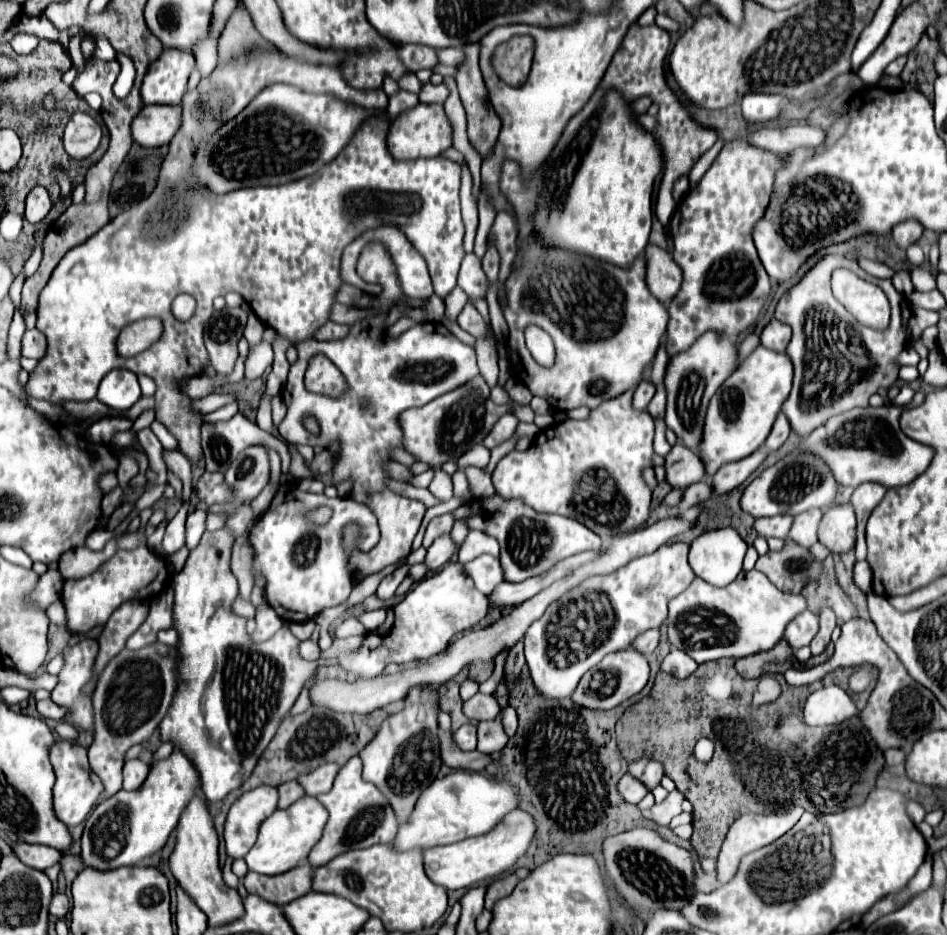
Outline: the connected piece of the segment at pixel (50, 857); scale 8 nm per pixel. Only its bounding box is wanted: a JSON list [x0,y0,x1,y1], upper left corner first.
[14,842,62,872]

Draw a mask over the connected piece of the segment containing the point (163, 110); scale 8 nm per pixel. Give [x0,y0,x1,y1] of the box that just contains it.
[134,106,182,148]

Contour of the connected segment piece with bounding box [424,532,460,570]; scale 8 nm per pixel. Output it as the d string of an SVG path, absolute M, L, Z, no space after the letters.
M450 532L448 534L442 534L440 538L436 538L434 540L434 544L428 548L428 554L426 554L426 566L430 568L430 570L438 570L438 568L442 568L456 552L460 550L460 546L452 540L452 536L450 536Z

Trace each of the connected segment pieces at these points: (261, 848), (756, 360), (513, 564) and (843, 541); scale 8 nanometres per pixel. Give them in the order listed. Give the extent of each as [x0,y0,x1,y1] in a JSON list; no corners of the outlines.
[[244,796,328,876],[702,346,792,476],[454,494,602,582],[818,502,856,554]]

